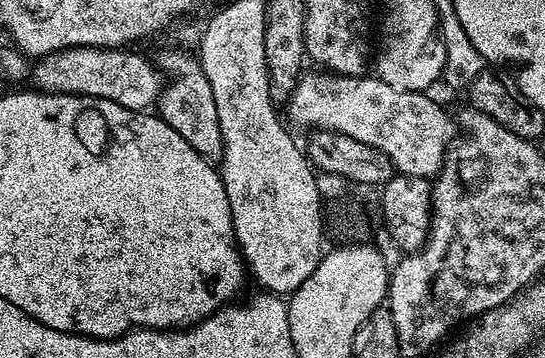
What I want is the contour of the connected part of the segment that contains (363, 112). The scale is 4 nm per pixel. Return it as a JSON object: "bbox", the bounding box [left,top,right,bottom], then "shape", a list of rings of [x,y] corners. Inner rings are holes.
{"bbox":[285,74,457,176],"shape":[[[319,74],[299,77],[291,99],[285,105],[286,119],[292,125],[306,130],[322,130],[335,132],[338,136],[348,136],[365,146],[369,146],[380,156],[386,156],[396,173],[404,176],[438,176],[443,167],[445,153],[449,145],[456,139],[457,124],[454,119],[447,117],[447,112],[435,100],[430,100],[423,92],[402,92],[387,86],[375,74],[367,74],[362,78],[357,76],[336,76],[334,74]]]}

